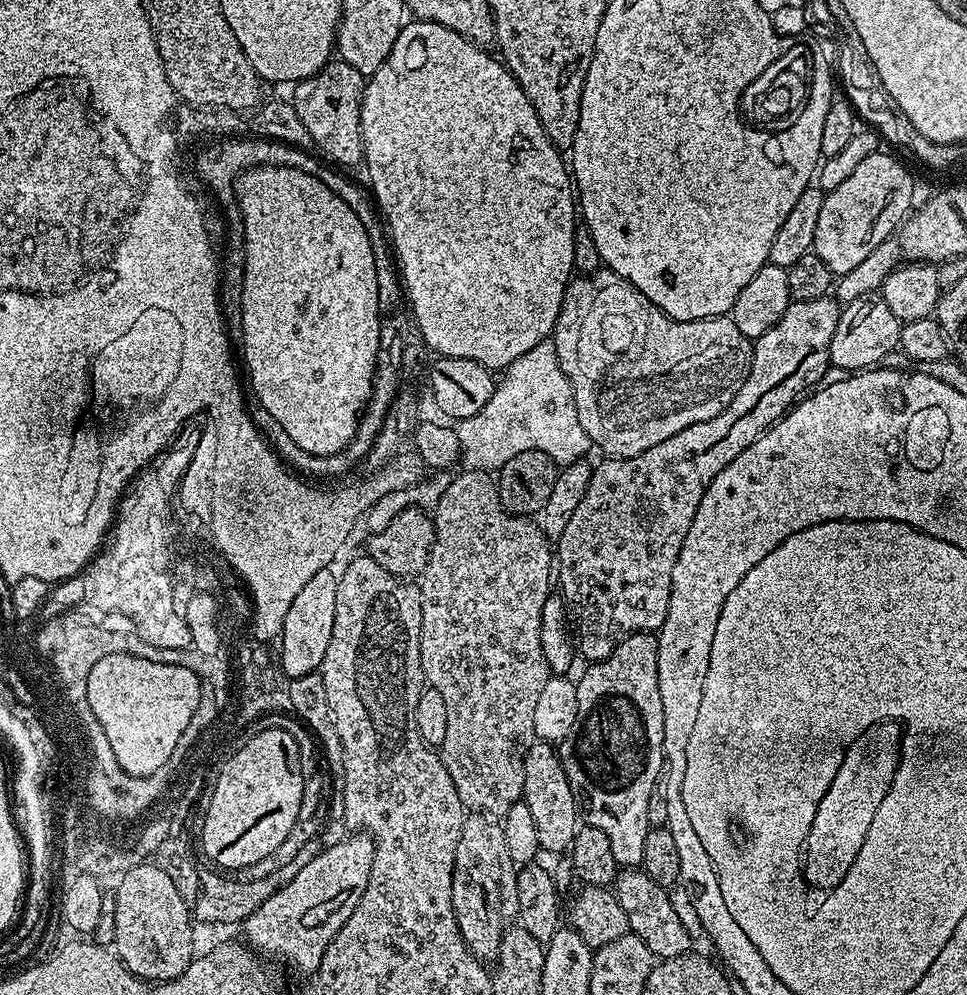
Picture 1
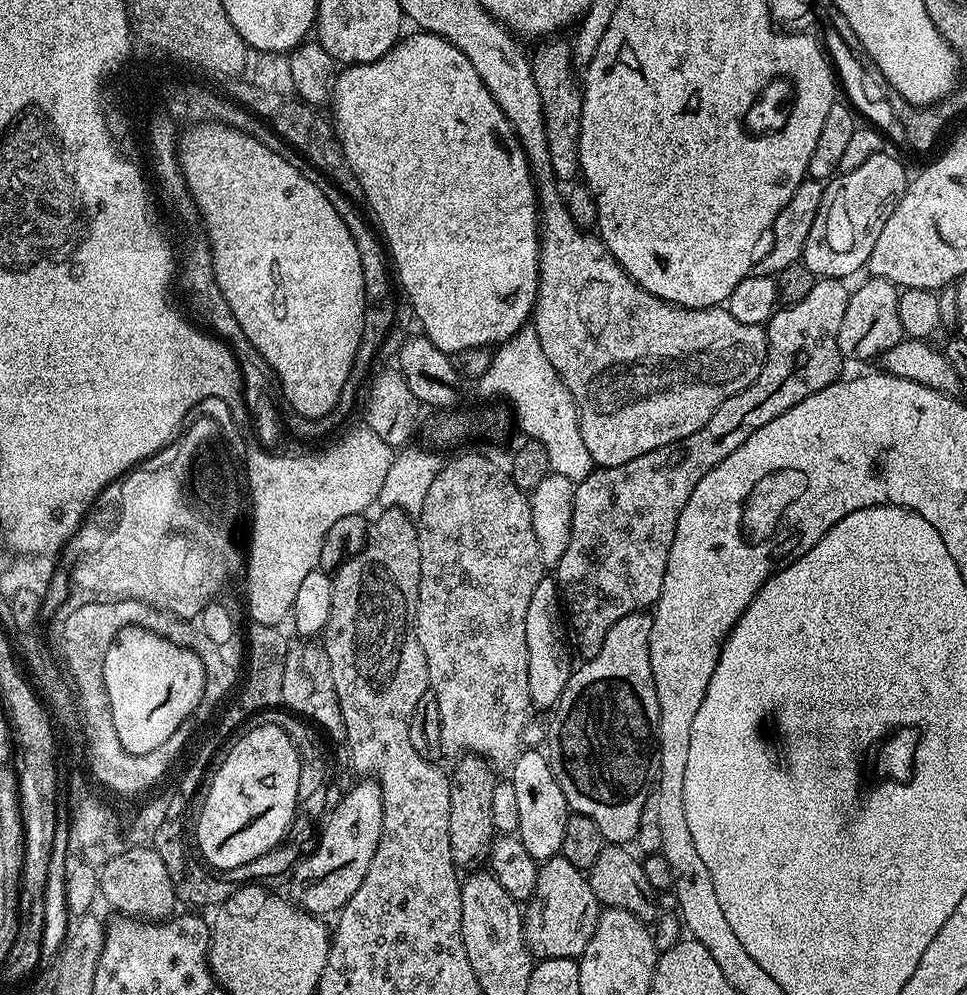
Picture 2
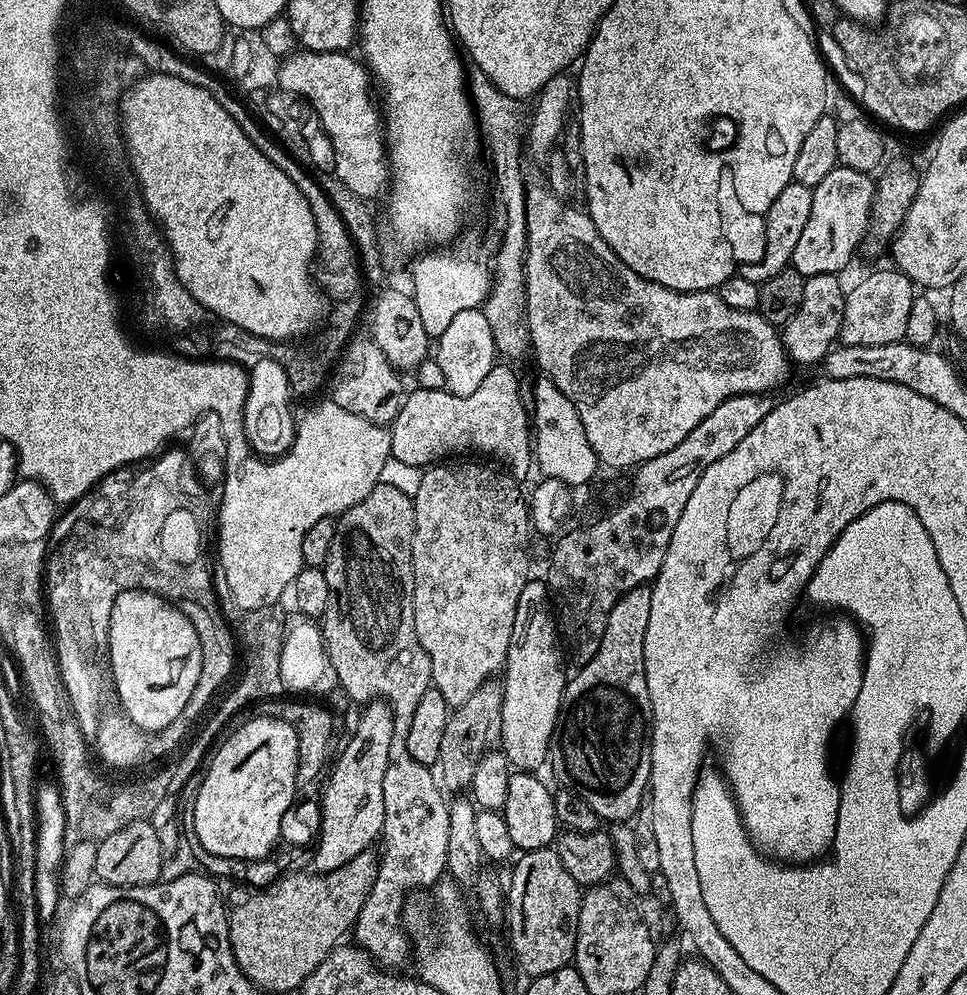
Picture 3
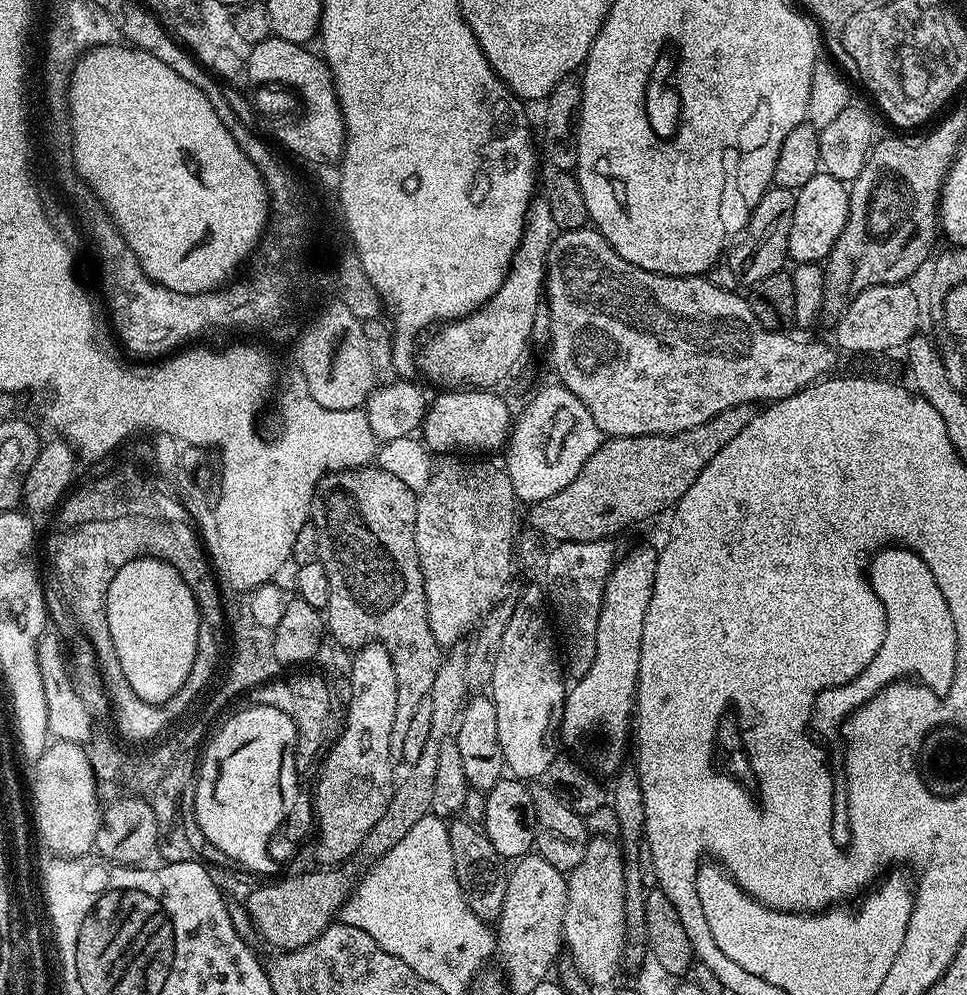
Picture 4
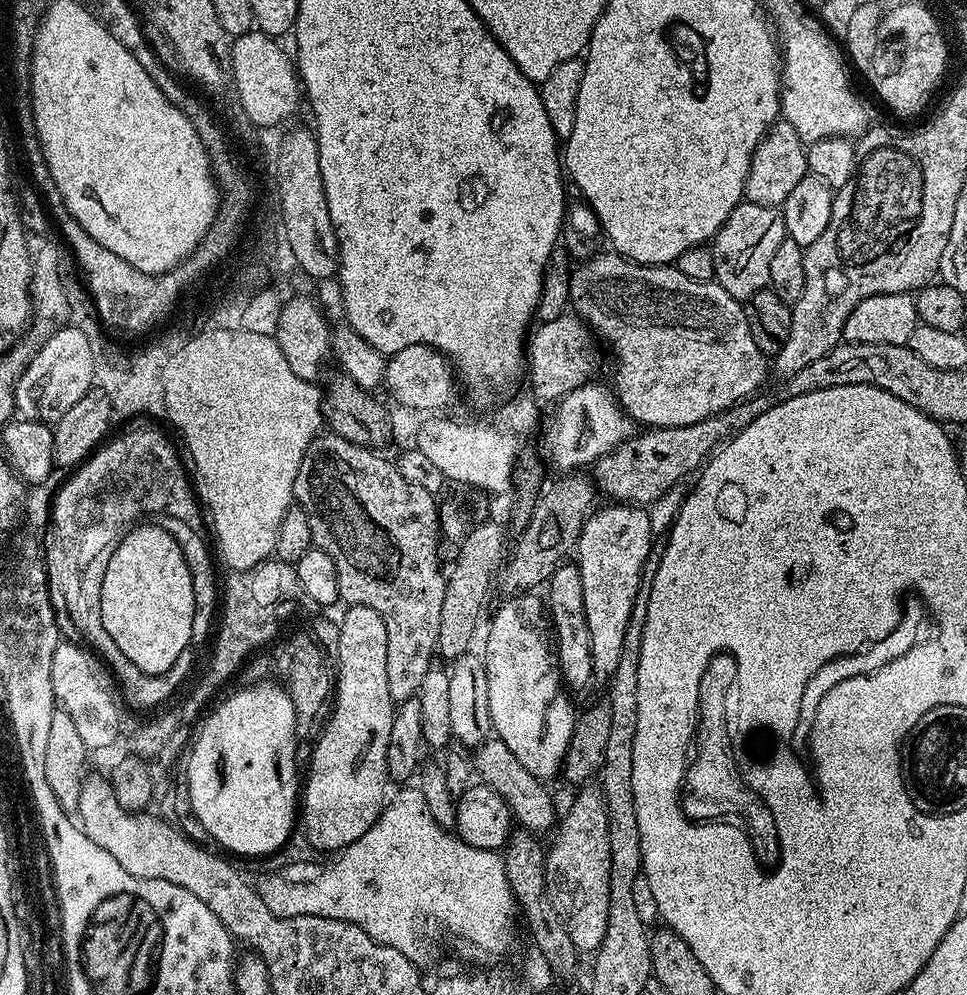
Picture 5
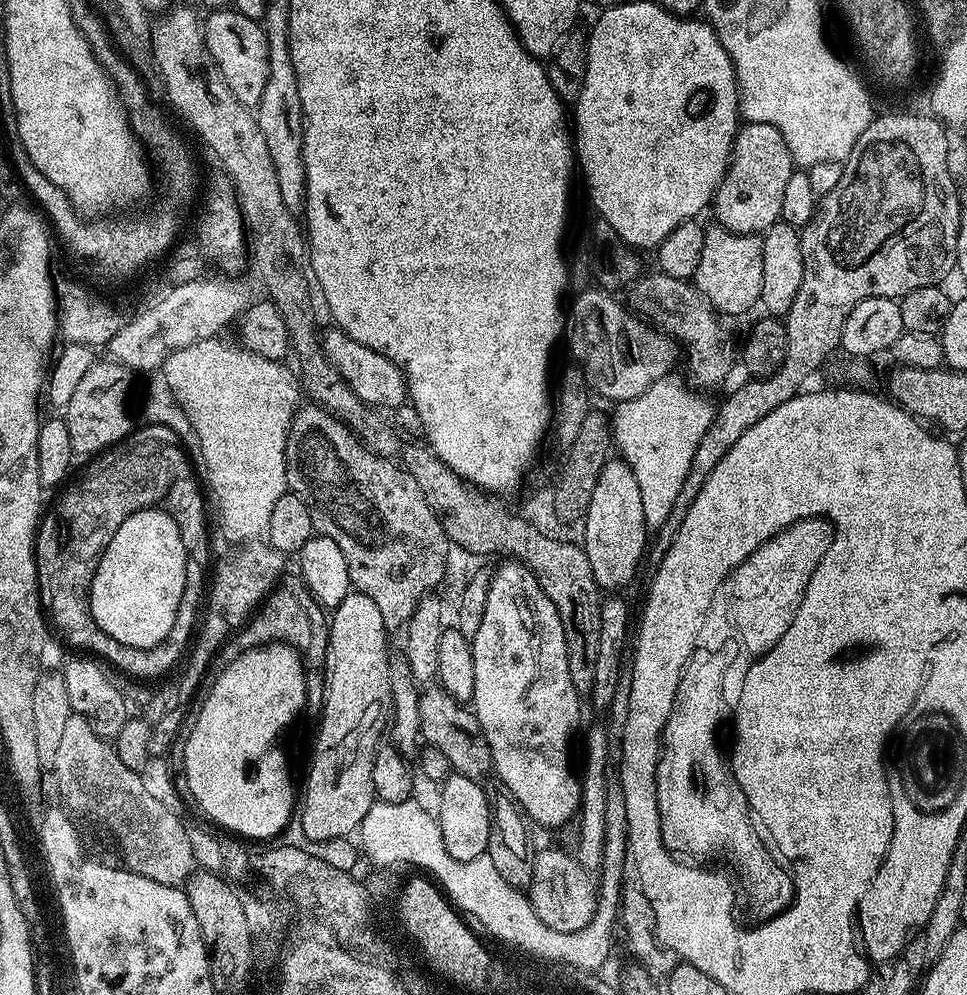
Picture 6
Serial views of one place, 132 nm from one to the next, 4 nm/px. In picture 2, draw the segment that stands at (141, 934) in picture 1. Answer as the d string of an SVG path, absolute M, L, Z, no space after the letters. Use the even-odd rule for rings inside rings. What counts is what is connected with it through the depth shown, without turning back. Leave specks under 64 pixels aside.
M131 852L128 856L110 858L99 869L100 896L117 913L142 920L159 922L171 917L178 907L177 889L171 889L164 873L164 865L153 852Z

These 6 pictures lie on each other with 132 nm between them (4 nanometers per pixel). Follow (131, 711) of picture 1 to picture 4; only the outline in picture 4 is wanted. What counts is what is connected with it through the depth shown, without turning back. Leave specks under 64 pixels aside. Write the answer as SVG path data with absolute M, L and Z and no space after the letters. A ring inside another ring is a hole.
M141 555L136 560L126 562L126 566L122 566L118 574L114 574L114 582L110 582L110 590L106 598L106 614L110 626L110 638L114 642L114 650L118 650L118 662L122 662L122 674L126 674L126 682L130 682L130 690L134 690L134 694L138 694L138 698L142 698L148 704L162 706L170 697L178 693L195 662L195 650L198 646L199 606L194 591L186 584L182 574L173 564L167 564L158 557Z

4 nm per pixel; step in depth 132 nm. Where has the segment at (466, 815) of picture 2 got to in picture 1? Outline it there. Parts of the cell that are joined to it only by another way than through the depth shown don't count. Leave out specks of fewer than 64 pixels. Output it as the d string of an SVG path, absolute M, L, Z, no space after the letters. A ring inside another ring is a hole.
M472 814L462 826L458 854L454 854L452 901L458 930L472 955L481 962L495 961L500 954L504 933L520 915L518 902L518 865L510 858L504 825L488 814Z

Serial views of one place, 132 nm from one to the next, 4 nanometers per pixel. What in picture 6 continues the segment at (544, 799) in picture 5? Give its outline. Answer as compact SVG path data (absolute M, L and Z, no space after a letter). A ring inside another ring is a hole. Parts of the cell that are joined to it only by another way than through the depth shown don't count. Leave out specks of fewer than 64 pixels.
M439 686L425 687L419 695L418 715L423 743L446 754L449 769L457 776L469 776L471 780L479 781L480 776L486 775L487 772L491 773L493 767L490 746L471 707L462 706L461 701Z

